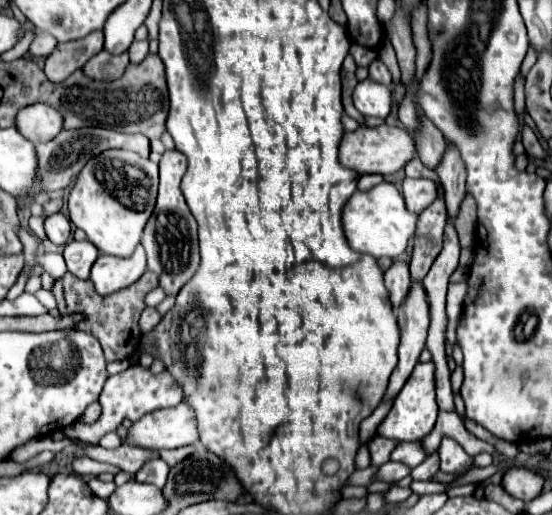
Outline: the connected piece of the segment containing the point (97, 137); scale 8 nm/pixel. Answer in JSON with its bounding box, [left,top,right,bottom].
[37,127,149,191]

